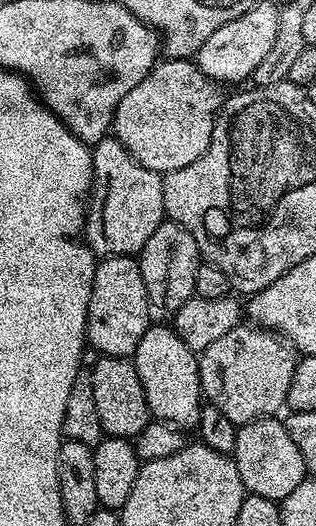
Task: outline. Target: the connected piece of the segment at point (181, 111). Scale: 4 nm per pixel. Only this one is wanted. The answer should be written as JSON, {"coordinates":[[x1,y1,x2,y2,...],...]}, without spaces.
{"coordinates":[[163,59,155,64,154,69,139,82,132,86,124,98,120,98,120,106,116,106,112,135,136,158,140,166,153,172,168,173,180,170,180,166,188,166,208,150,208,142,212,138,214,118,224,99,223,89,215,80,209,80,193,59]]}

